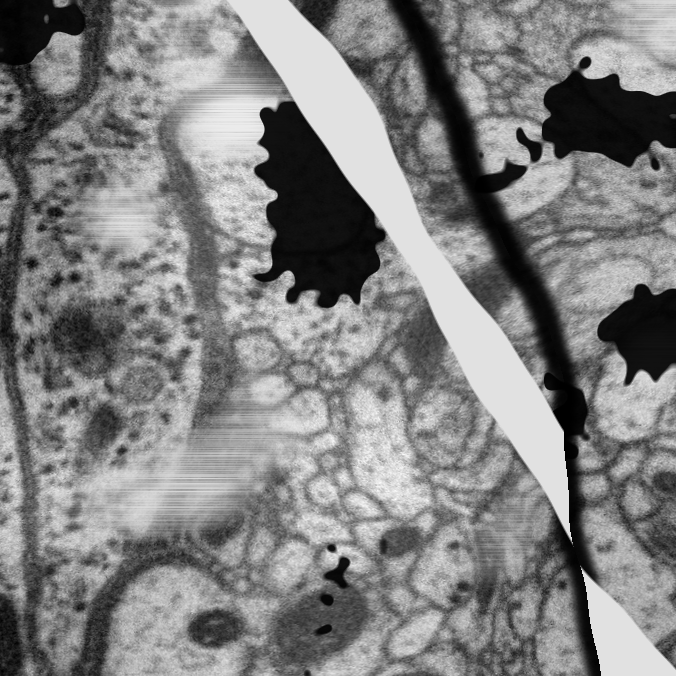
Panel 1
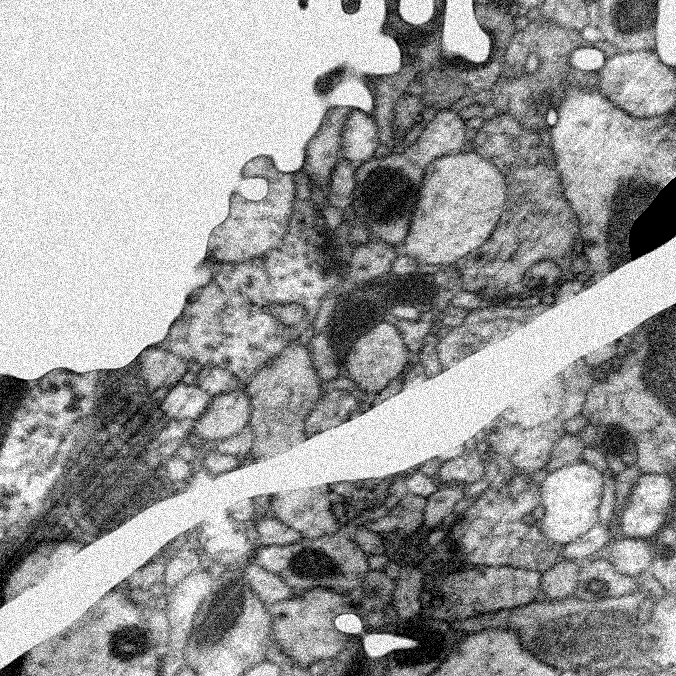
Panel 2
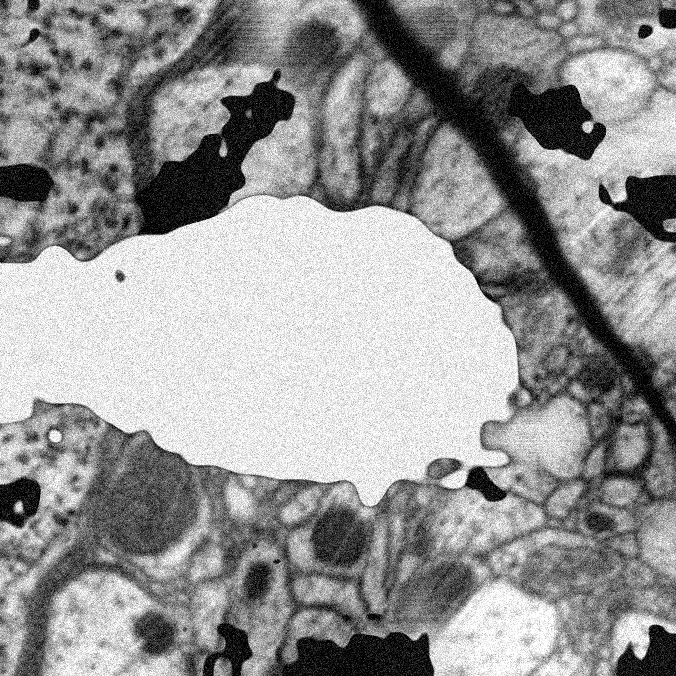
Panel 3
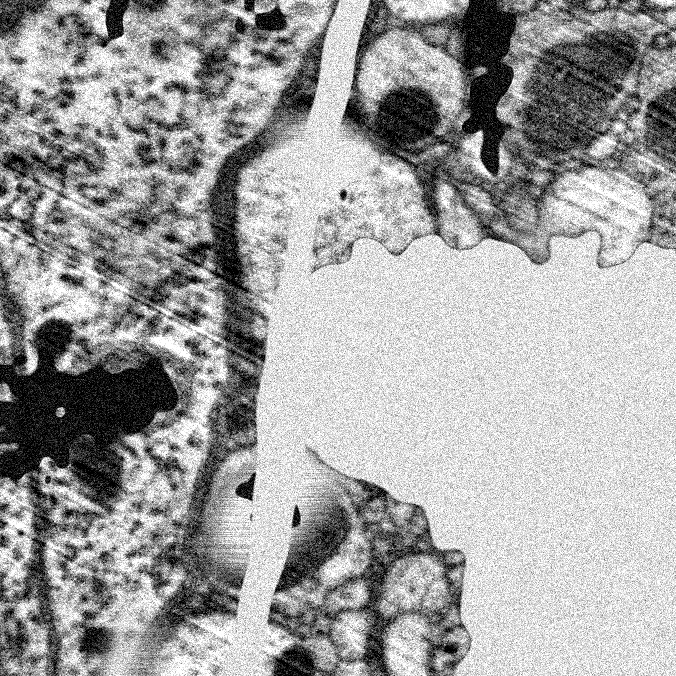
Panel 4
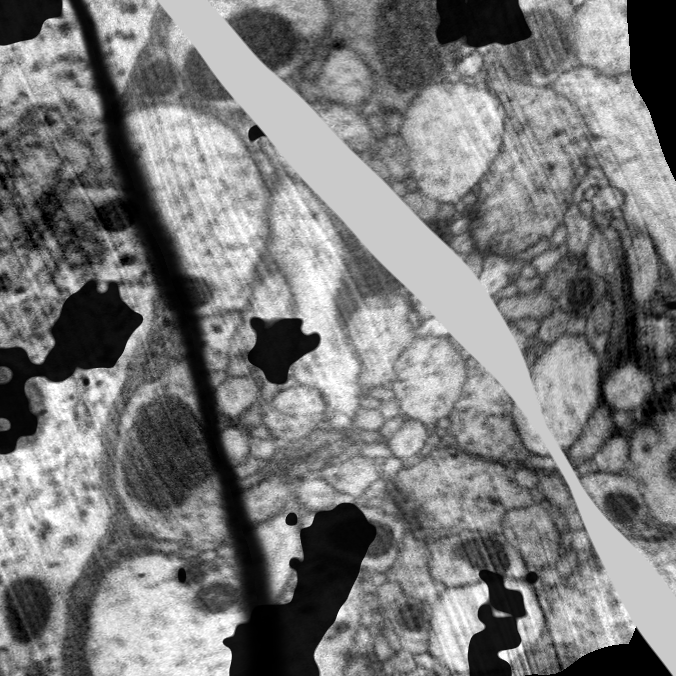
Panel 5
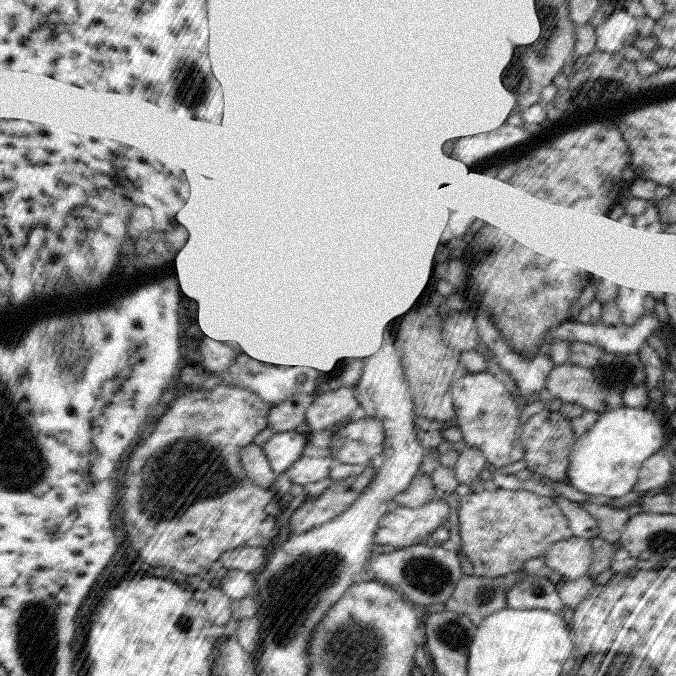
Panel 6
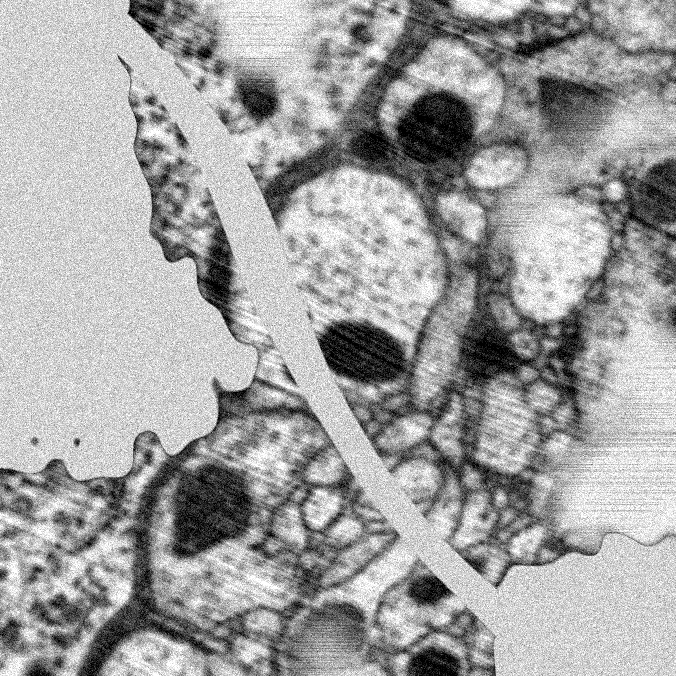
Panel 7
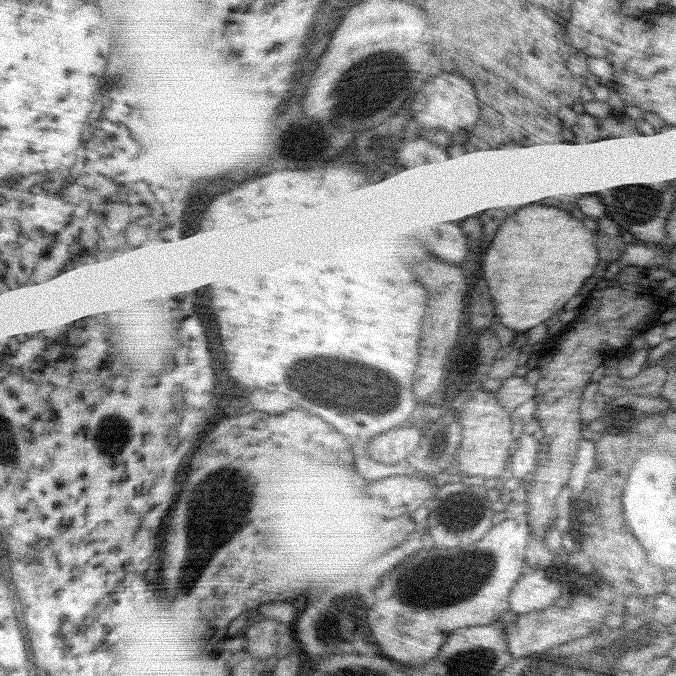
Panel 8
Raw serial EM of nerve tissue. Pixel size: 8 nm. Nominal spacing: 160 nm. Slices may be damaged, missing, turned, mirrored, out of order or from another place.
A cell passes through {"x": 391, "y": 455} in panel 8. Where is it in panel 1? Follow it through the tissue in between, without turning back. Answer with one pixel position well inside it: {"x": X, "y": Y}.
{"x": 310, "y": 410}

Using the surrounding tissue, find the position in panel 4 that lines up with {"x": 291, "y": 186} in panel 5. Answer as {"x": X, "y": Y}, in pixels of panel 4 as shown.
{"x": 468, "y": 222}

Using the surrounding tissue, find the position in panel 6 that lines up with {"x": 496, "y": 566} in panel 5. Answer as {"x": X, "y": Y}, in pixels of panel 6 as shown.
{"x": 532, "y": 591}

